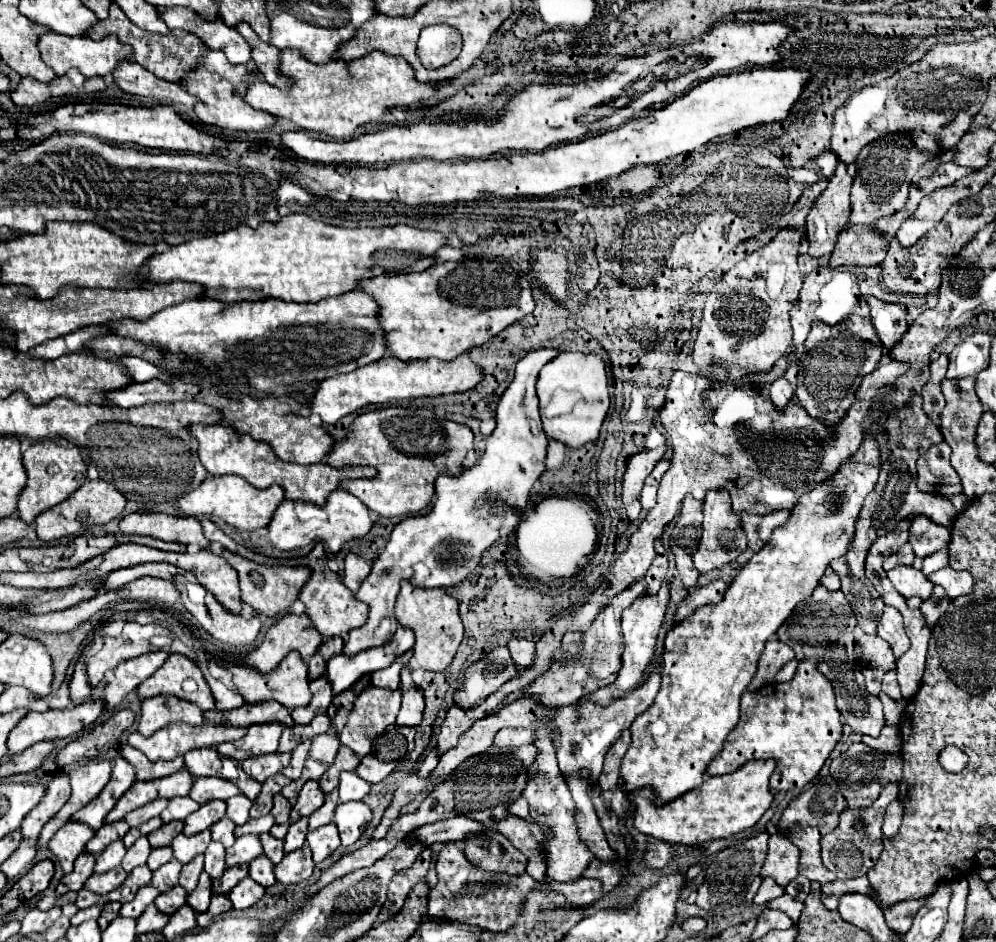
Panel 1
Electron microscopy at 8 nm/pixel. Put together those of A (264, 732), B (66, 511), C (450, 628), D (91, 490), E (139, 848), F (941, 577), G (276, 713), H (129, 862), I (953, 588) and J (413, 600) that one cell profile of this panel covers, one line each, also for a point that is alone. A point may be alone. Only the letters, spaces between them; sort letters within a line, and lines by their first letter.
A
B D
C J
E H
F I
G

